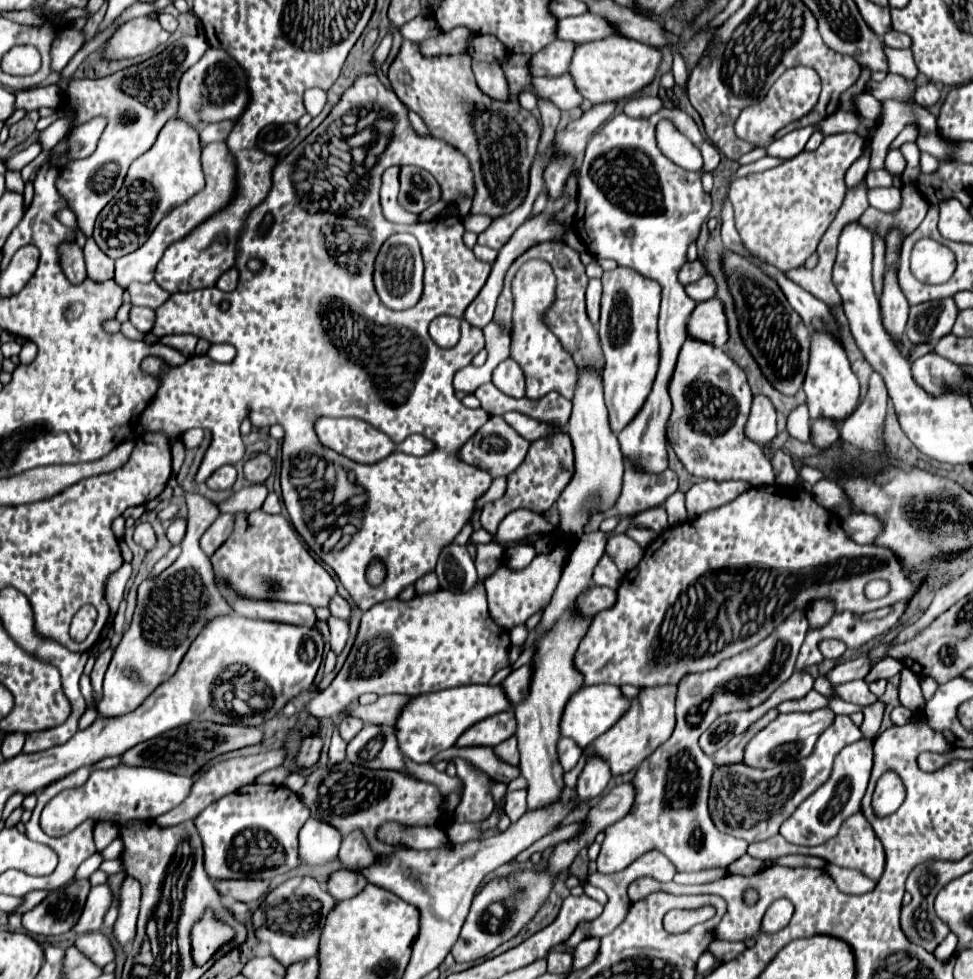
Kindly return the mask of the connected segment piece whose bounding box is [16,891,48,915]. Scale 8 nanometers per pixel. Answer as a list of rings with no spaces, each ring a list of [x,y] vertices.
[[[32,891],[32,893],[28,893],[28,895],[24,897],[24,905],[22,905],[22,907],[20,907],[16,913],[20,913],[20,915],[22,915],[24,911],[32,909],[34,905],[38,905],[38,903],[40,903],[40,901],[42,901],[46,895],[48,895],[48,891]]]

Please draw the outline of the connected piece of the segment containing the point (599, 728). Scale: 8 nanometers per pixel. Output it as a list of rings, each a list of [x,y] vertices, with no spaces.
[[[616,685],[582,687],[566,703],[566,709],[560,721],[560,735],[570,737],[572,741],[576,741],[576,745],[586,749],[596,737],[606,733],[626,711],[628,711],[628,699],[622,695],[622,691]]]

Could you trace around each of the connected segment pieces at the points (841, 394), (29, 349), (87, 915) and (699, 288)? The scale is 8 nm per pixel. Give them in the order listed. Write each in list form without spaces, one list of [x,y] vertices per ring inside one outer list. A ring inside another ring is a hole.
[[[812,331],[812,349],[804,391],[808,395],[810,419],[828,417],[838,423],[844,421],[848,415],[852,415],[852,411],[860,405],[860,381],[850,369],[850,361],[846,357],[844,347],[828,333]]]
[[[26,341],[26,343],[24,343],[24,347],[22,347],[22,351],[20,351],[20,363],[24,363],[24,365],[32,363],[32,361],[34,361],[34,357],[36,357],[36,353],[38,353],[36,345],[34,345],[32,341]]]
[[[108,883],[92,887],[88,901],[86,901],[86,907],[84,907],[84,913],[82,913],[78,925],[72,931],[76,935],[98,931],[104,923],[106,911],[110,909],[110,903],[112,903],[112,889],[110,889]]]
[[[704,275],[704,277],[698,279],[696,283],[686,285],[686,295],[688,295],[690,299],[694,299],[696,303],[708,301],[708,299],[712,299],[712,297],[716,295],[716,283],[714,283],[712,277]]]

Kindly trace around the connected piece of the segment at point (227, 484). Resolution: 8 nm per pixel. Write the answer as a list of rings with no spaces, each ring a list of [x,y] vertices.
[[[222,465],[206,479],[206,485],[210,489],[232,489],[234,481],[236,481],[236,469],[232,465]]]

